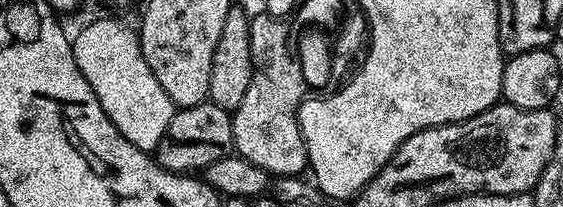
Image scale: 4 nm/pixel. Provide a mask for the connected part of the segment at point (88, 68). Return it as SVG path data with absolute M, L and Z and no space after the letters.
M95 20L92 24L85 25L79 33L74 33L71 49L77 62L77 70L85 74L85 82L89 82L93 94L97 94L97 102L101 102L101 110L109 114L113 126L117 126L117 130L121 130L121 134L142 152L158 149L177 109L169 94L161 90L161 82L153 78L153 70L149 70L145 62L136 29L126 28L115 20Z

